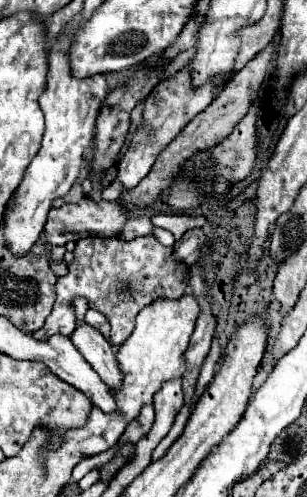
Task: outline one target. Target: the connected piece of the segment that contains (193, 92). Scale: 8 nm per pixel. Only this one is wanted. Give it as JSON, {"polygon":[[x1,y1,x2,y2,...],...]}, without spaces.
{"polygon":[[187,64,187,66,181,66,177,72,169,74,167,78,163,78,155,86,155,90,151,90,151,94,145,100,143,124,131,138,131,144,117,166,117,170,119,170,117,180,123,184,125,190,135,188,149,174,151,164,155,162,155,156,165,148,167,142,171,142,185,128,187,122,191,122,201,110,205,110,215,100,215,96,223,88,223,84,225,84,225,80,217,78,203,86,193,86,193,66]]}

